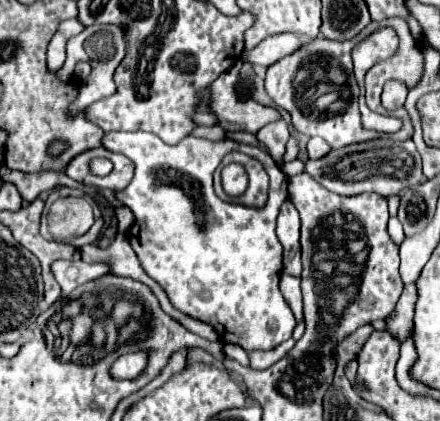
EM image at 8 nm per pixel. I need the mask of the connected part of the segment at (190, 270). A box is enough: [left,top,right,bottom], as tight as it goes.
[102,131,296,351]

